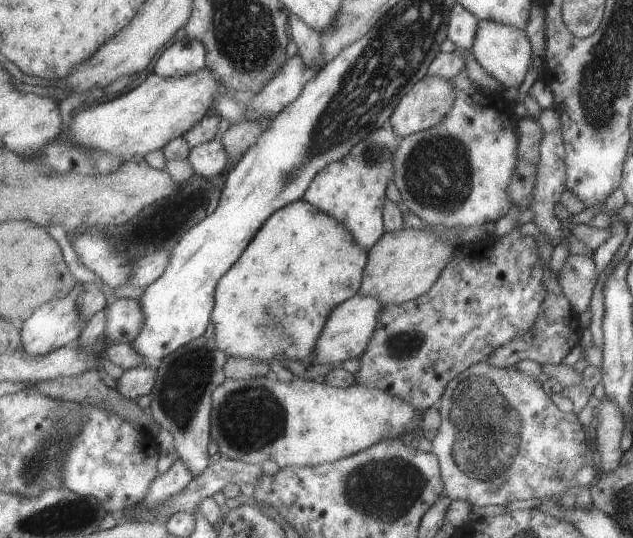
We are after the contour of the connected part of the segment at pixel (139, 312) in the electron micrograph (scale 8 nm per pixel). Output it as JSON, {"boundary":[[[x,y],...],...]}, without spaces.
{"boundary":[[[120,298],[108,307],[106,337],[112,342],[134,342],[145,326],[145,313],[138,299]]]}

